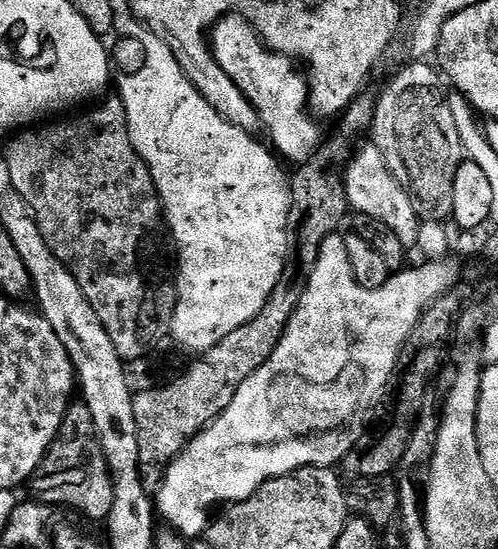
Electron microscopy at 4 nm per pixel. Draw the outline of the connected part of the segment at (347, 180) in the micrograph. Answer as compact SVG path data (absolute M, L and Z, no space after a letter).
M366 143L354 152L351 160L344 166L343 180L345 194L349 200L349 208L353 213L371 215L371 219L379 219L379 223L387 223L395 235L406 247L416 246L422 220L418 217L411 199L407 199L407 191L399 187L395 175L387 167L387 159L377 150L376 145Z

